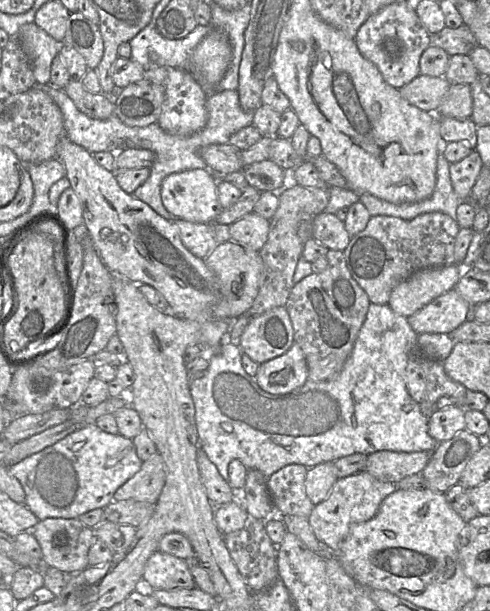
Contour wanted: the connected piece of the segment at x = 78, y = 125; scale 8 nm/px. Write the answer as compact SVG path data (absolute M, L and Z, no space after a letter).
M35 84L35 87L46 92L61 110L64 123L65 135L75 144L85 148L94 154L99 151L111 151L117 153L123 148L143 148L153 151L156 160L150 167L148 179L139 186L133 195L148 204L153 210L167 220L175 217L165 208L161 198L161 184L164 178L173 173L192 169L206 169L207 164L200 155L201 149L185 143L186 136L165 134L159 129L157 123L145 127L130 127L125 125L115 114L108 119L92 119L82 113L74 104L73 100L63 89L52 84Z

